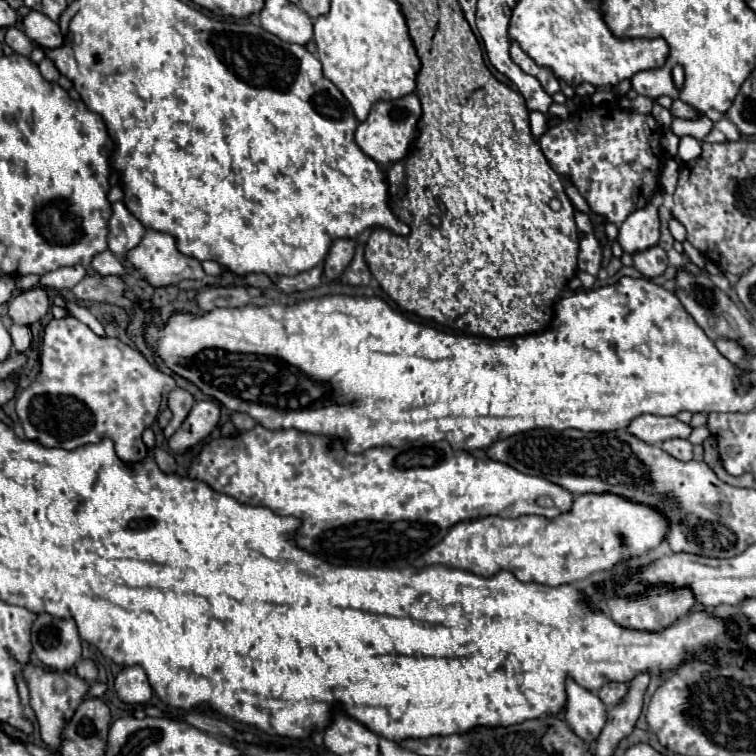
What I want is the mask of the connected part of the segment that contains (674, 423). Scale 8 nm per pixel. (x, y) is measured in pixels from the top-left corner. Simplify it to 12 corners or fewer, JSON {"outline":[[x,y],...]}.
{"outline":[[638,415],[626,431],[658,445],[688,439],[692,427],[676,417]]}

